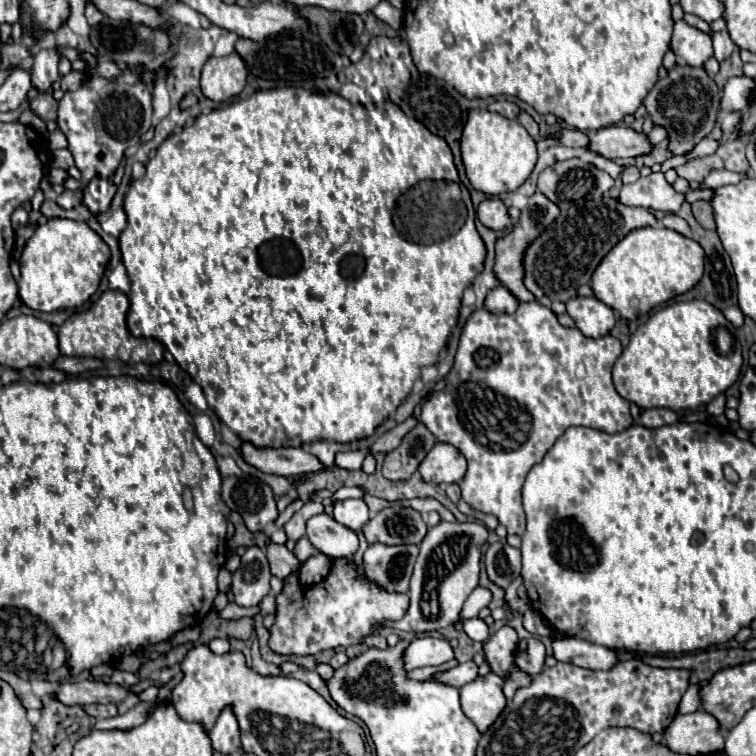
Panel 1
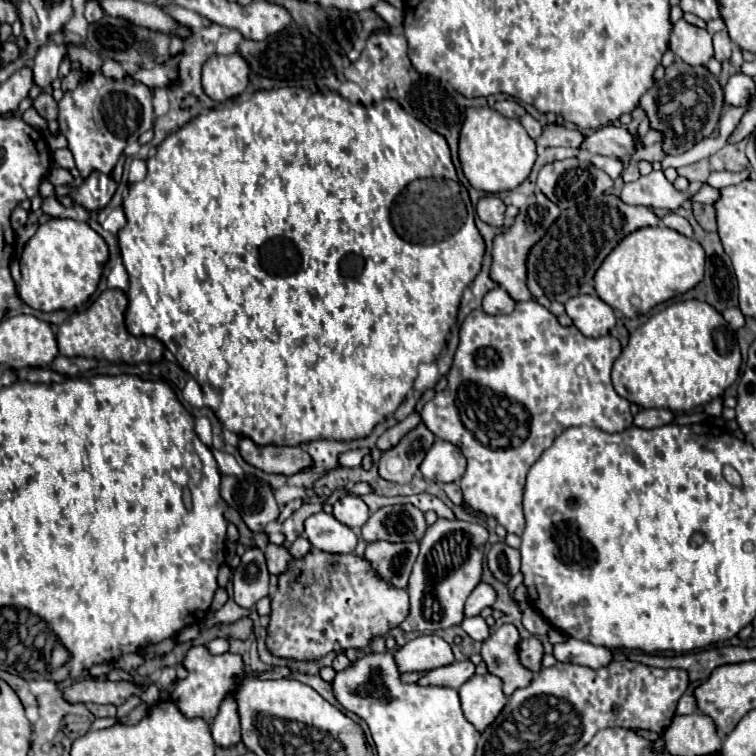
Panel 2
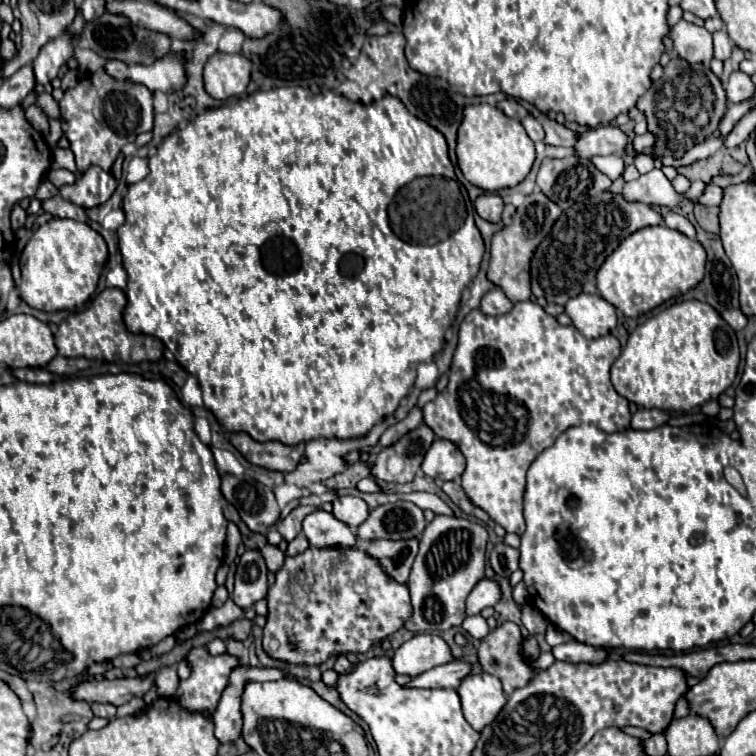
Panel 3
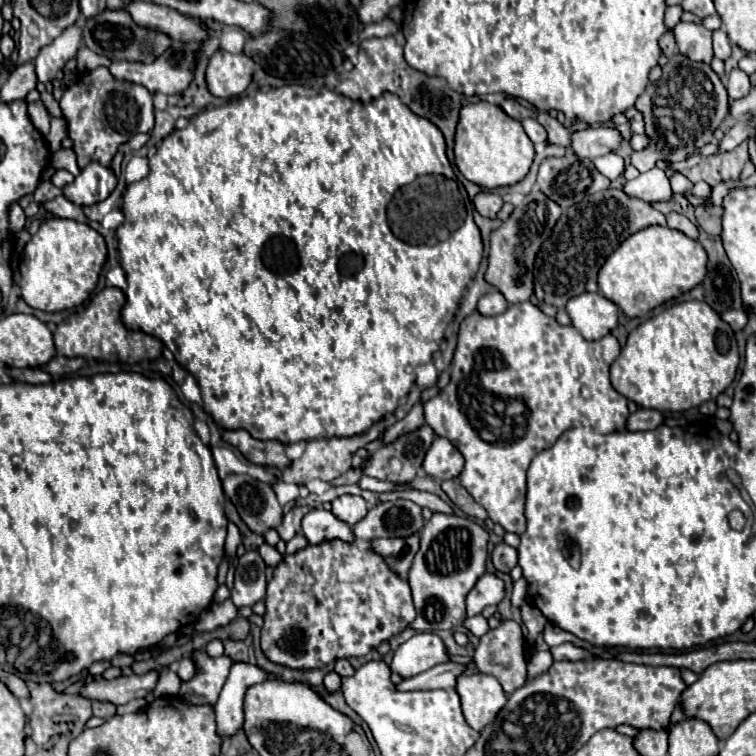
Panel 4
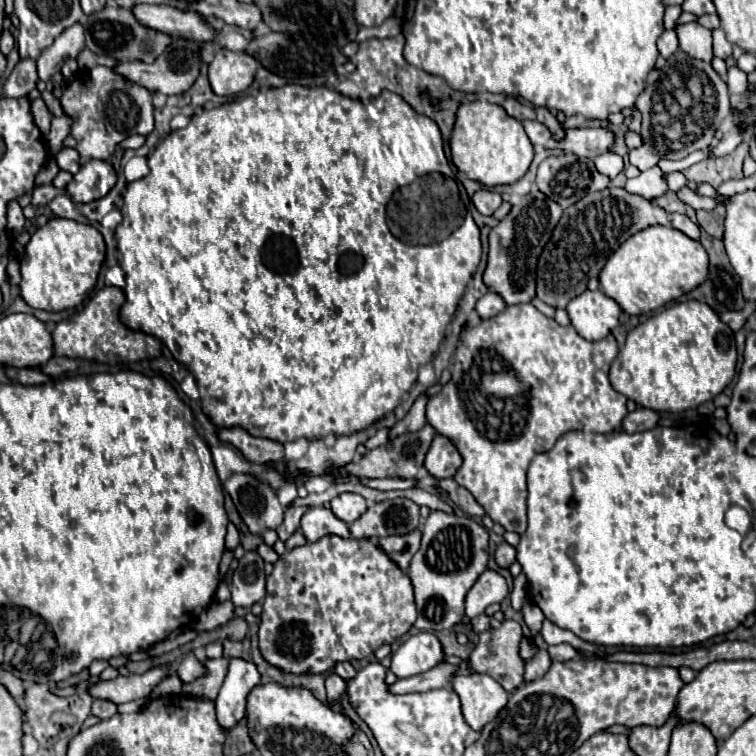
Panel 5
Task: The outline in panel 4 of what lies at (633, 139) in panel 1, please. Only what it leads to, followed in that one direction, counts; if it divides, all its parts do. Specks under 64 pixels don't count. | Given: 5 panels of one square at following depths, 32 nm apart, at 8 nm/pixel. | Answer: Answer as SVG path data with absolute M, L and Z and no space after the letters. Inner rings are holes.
M588 126L584 130L570 132L570 144L566 146L580 158L596 158L608 152L616 152L620 146L620 132L610 126Z

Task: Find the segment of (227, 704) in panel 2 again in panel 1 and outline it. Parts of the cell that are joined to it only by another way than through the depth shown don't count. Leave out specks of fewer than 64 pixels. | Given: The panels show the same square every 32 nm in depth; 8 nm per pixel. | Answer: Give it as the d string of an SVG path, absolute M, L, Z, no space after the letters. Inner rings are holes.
M226 706L220 712L214 728L210 730L210 740L214 750L222 754L230 754L240 748L240 730L238 730L238 720L232 712L232 706Z

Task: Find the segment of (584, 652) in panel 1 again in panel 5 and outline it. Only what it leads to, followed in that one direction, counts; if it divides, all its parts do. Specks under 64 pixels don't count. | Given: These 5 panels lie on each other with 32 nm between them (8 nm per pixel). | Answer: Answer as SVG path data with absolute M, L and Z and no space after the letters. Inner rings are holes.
M556 644L556 646L548 646L548 654L552 658L552 662L560 662L560 660L572 660L578 656L576 648L572 648L570 644Z

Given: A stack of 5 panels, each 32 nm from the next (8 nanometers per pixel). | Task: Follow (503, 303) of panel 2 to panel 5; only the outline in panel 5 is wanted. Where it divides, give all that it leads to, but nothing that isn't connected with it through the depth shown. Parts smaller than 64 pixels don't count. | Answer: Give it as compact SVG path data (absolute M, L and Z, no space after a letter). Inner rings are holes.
M486 292L478 302L476 302L476 312L482 320L492 318L500 314L506 308L506 302L496 294L496 292Z

